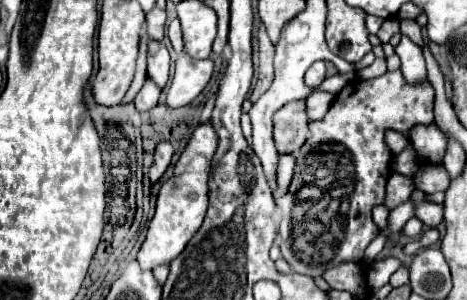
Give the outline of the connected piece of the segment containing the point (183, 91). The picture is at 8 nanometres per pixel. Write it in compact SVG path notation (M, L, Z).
M181 53L175 63L175 75L167 93L167 105L181 107L189 105L209 83L213 75L211 59L193 59L187 53Z

